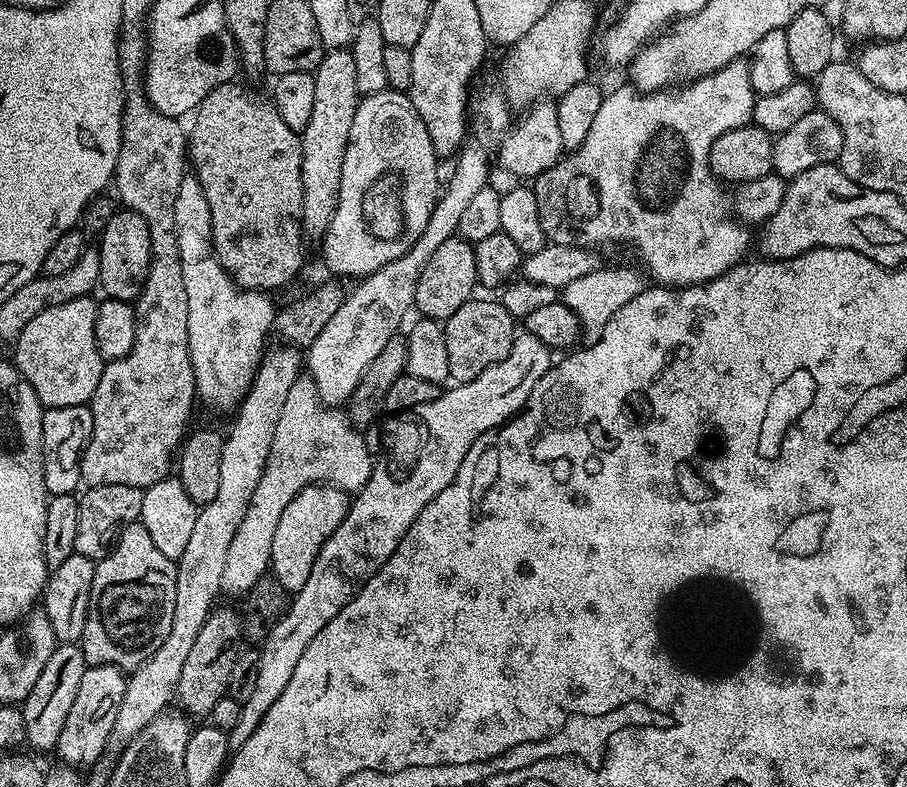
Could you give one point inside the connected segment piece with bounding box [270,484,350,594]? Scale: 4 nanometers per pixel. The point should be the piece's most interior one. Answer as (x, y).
(316, 511)

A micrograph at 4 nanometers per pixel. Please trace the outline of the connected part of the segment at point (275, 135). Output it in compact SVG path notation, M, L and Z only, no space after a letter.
M240 82L219 84L206 98L202 98L199 108L191 117L192 128L187 133L188 150L187 159L190 161L191 171L202 182L202 190L206 194L206 202L210 206L210 222L212 223L212 250L215 252L220 264L228 275L245 290L259 290L265 294L271 293L271 288L284 288L300 272L304 264L304 243L306 237L300 227L302 218L302 146L301 133L290 130L286 122L282 122L282 114L273 106L271 99L255 96L248 88L243 88Z

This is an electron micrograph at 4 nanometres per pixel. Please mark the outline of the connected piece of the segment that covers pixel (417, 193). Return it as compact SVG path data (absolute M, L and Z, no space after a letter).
M385 90L361 99L354 114L354 126L350 126L350 138L342 162L336 213L322 237L324 264L330 271L337 272L332 274L355 278L369 276L387 263L402 258L422 238L442 191L439 163L434 142L430 142L430 134L426 132L426 122L418 118L411 96Z

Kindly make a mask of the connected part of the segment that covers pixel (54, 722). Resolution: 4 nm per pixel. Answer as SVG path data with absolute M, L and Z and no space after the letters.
M57 643L50 654L50 662L46 662L38 682L34 682L34 690L30 690L22 705L26 718L26 744L29 749L33 748L33 753L51 753L55 749L58 734L62 734L62 726L66 723L66 714L70 714L70 705L74 703L74 694L78 694L78 682L82 682L85 667L84 652L79 643Z

